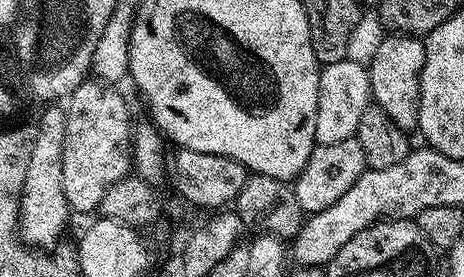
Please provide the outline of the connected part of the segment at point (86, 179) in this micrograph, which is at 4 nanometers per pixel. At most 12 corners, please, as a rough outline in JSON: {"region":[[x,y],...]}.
{"region":[[117,86],[68,96],[64,197],[98,211],[132,171],[130,107]]}

